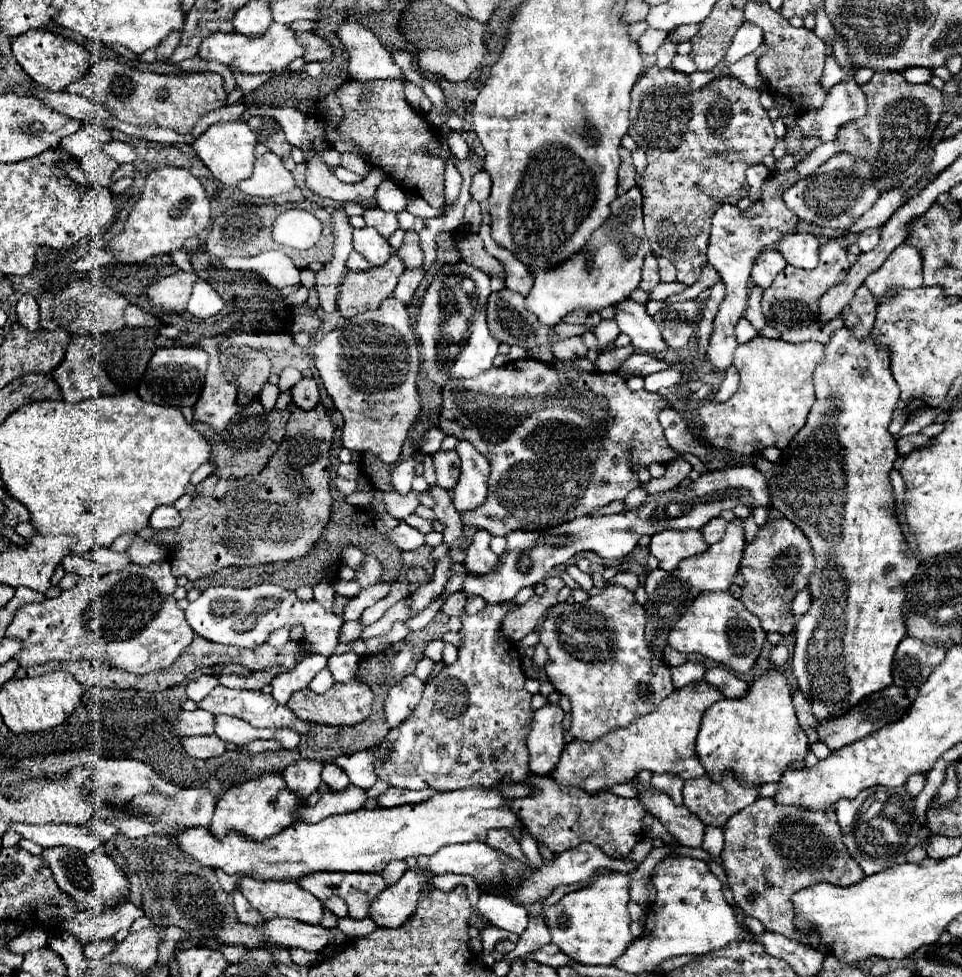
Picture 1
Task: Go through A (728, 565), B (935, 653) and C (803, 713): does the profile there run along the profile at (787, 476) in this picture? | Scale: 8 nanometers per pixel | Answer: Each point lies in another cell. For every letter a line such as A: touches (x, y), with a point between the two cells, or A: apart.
A: apart
B: touches (893, 658)
C: touches (809, 703)

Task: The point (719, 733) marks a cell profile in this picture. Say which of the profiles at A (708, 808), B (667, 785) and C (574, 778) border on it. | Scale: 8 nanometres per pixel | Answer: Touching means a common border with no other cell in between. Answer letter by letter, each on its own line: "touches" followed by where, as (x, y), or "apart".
A: touches (734, 777)
B: apart
C: touches (697, 735)

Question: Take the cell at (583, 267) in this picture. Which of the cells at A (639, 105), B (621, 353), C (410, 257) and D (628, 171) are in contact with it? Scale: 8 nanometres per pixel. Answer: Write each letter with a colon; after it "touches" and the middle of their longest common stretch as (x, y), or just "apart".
A: touches (643, 217)
B: apart
C: apart
D: touches (628, 190)

